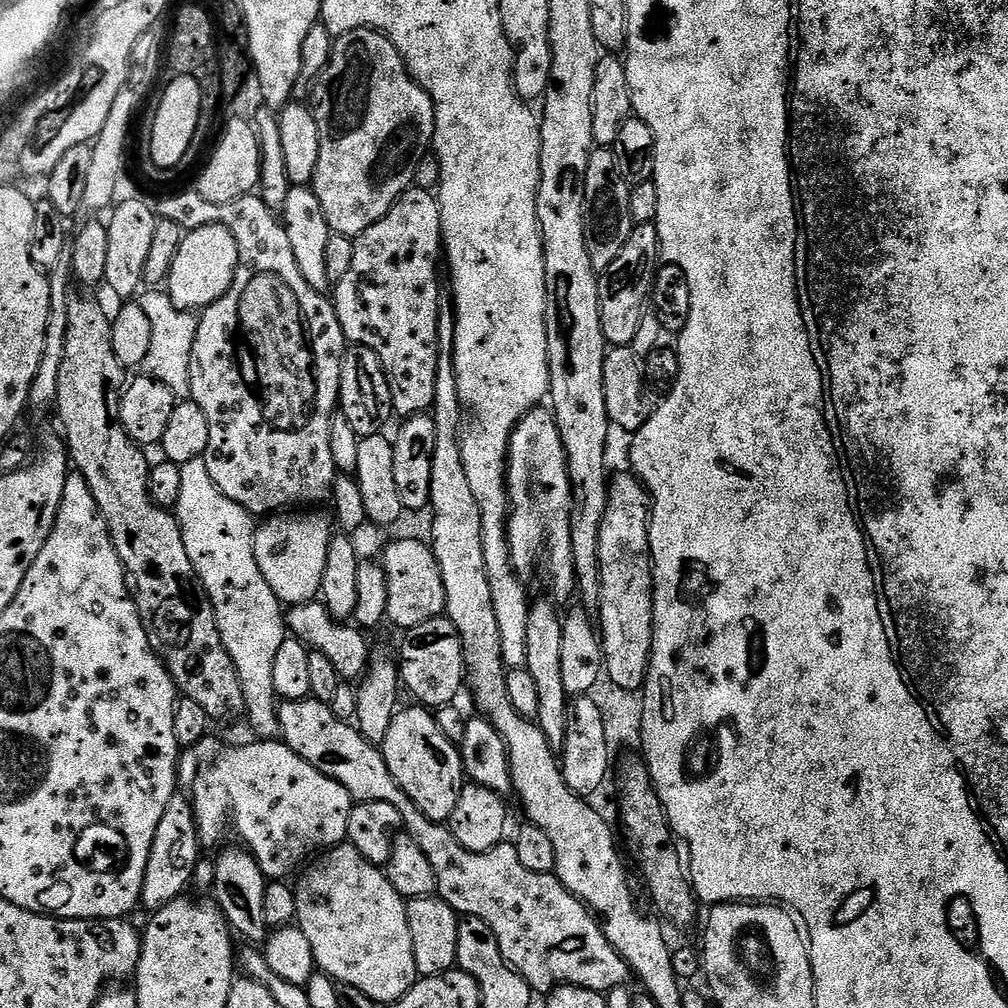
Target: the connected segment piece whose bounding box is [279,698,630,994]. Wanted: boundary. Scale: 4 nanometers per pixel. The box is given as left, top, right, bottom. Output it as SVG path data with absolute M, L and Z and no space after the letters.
M309 698L306 700L285 700L280 704L280 734L279 739L294 750L310 766L314 766L326 778L334 778L352 795L353 801L359 802L390 802L394 810L398 810L403 827L422 846L422 854L434 866L436 891L440 899L445 900L461 917L477 916L494 930L494 938L498 938L498 946L502 950L505 962L531 986L533 993L547 994L561 984L573 984L586 990L594 990L607 994L610 990L627 985L630 980L630 969L627 962L610 946L606 934L600 929L600 921L592 909L587 908L572 892L562 886L562 882L550 872L535 872L526 870L522 862L518 862L518 850L515 843L505 842L494 846L489 852L471 852L466 850L454 838L447 823L431 820L410 802L406 790L394 782L394 774L386 766L383 751L377 745L371 744L360 729L349 721L339 720L334 714L331 704Z

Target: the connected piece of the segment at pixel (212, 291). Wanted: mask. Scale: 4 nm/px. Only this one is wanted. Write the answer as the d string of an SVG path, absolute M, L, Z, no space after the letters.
M224 224L185 231L184 241L178 246L178 254L174 254L166 281L167 299L183 312L209 308L226 294L226 290L230 290L239 264L238 242L234 242L234 234L230 234Z

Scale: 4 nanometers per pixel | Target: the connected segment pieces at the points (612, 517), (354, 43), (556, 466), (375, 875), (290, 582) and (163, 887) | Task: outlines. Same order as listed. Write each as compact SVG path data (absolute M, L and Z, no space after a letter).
M625 470L611 477L608 485L606 512L602 518L598 562L602 562L602 602L598 617L598 635L604 651L604 670L625 690L637 692L649 679L648 663L652 658L652 631L654 610L652 609L652 551L648 541L650 519L650 497L647 488L640 483L640 477Z
M374 28L350 30L335 37L330 58L311 89L310 100L314 105L320 139L318 170L310 187L318 202L322 202L326 222L335 235L361 236L391 210L392 203L412 184L420 135L434 130L434 102L408 73L408 67L392 41Z
M551 407L530 410L512 431L508 443L508 545L510 562L522 577L537 572L548 587L553 601L577 595L574 550L570 550L572 487L566 462L566 450L558 434L558 422Z
M347 842L337 844L336 847L327 849L315 863L316 862L317 864L301 878L300 884L297 883L295 885L295 923L302 930L302 934L306 934L306 939L309 940L310 946L314 950L317 969L326 973L327 976L331 976L333 980L341 984L358 986L358 990L362 990L362 994L374 998L374 1002L378 1006L384 1006L384 1004L388 1004L388 1006L395 1005L397 1000L401 1000L401 998L403 998L403 996L416 985L418 979L416 963L414 962L414 941L410 938L410 926L406 922L406 910L408 909L408 906L405 897L400 896L398 890L394 890L394 886L390 886L387 875L385 875L377 865L366 862L366 858L362 858L362 854L358 854L358 850L354 850L351 844Z
M292 510L265 519L261 523L265 524L256 528L254 558L258 558L258 570L270 582L270 590L281 605L307 604L319 597L322 570L326 570L326 554L334 535L333 521L329 520L320 510Z
M177 794L166 802L166 811L158 821L158 830L154 830L154 842L150 846L150 858L146 862L146 878L142 882L140 899L143 907L155 910L166 906L171 900L189 891L188 883L196 872L196 863L200 860L202 845L196 829L196 815L191 799L187 795Z

